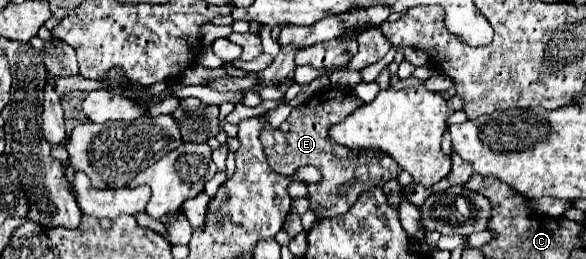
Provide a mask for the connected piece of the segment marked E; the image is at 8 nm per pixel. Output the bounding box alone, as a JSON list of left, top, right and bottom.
[260,87,400,219]

